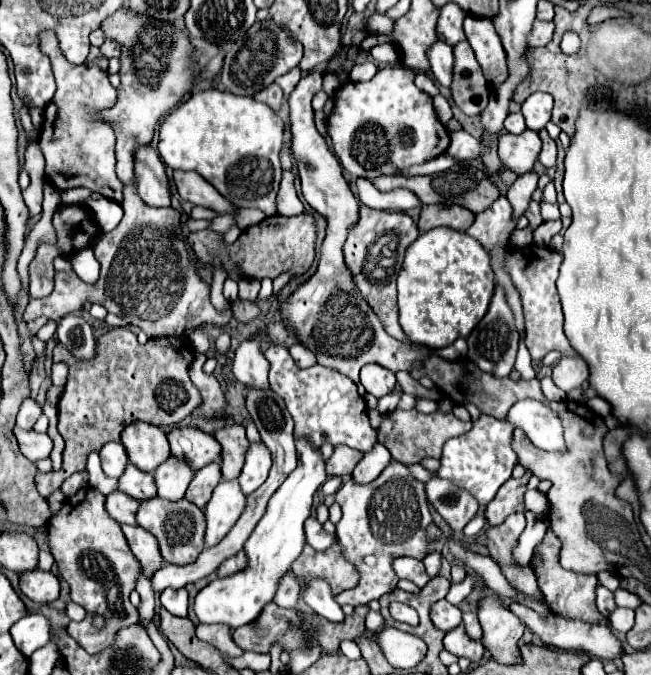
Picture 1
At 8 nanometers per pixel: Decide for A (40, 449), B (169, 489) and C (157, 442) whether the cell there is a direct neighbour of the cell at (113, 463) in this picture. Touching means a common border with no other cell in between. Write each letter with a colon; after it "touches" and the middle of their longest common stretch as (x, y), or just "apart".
A: apart
B: apart
C: touches (125, 451)

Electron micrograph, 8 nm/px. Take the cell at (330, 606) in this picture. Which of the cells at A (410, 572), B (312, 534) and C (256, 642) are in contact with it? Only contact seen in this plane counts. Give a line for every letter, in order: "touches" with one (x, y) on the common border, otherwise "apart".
A: apart
B: apart
C: touches (328, 619)

